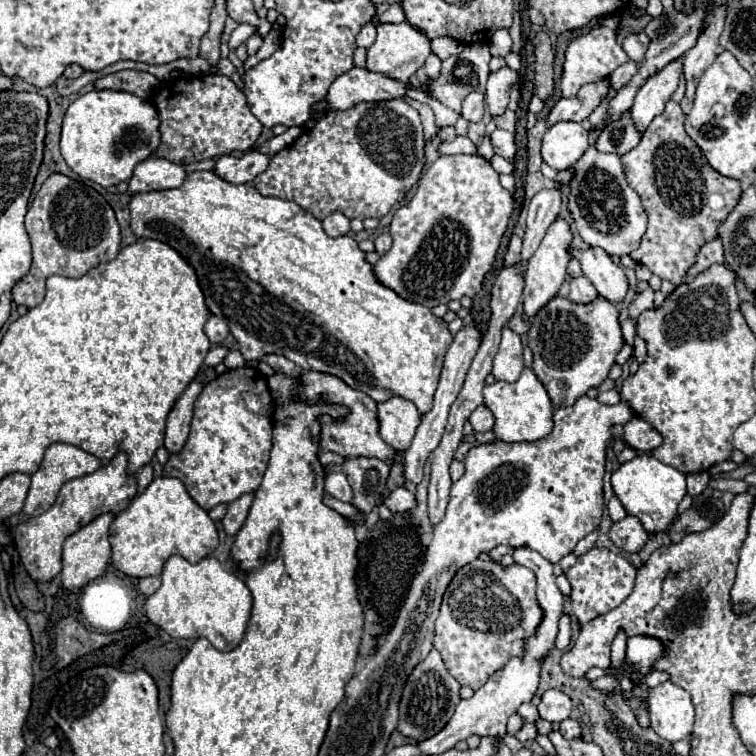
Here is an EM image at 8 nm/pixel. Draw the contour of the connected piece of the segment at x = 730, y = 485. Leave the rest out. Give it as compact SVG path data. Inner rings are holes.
M718 478L710 482L710 488L720 491L732 492L732 494L740 494L746 492L748 484L744 480L734 480L734 478Z

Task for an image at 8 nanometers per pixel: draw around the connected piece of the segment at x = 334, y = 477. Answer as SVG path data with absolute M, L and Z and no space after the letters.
M330 472L326 476L326 492L342 502L350 502L352 500L352 488L346 480L346 476L342 472Z

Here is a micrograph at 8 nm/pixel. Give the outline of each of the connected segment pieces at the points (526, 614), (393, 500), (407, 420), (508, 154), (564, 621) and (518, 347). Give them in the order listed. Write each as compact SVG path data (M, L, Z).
M478 558L466 564L464 568L460 568L452 578L452 582L448 584L448 590L442 600L440 616L436 618L434 648L442 654L448 672L462 686L470 686L472 690L478 690L512 656L522 654L524 640L536 632L540 620L542 620L542 610L536 602L536 576L532 574L532 570L520 564L512 564L504 568L496 562L484 562Z
M396 488L386 500L384 500L384 504L390 508L390 512L408 512L408 510L412 510L412 508L416 508L416 498L414 498L414 494L408 490L408 488Z
M394 396L388 402L378 404L380 436L398 452L406 452L412 444L416 426L420 426L420 418L422 416L416 410L416 406L400 396Z
M496 128L496 130L492 132L490 140L492 140L494 152L496 152L498 156L506 158L508 162L514 162L514 158L516 158L516 150L518 150L518 146L516 146L516 142L514 142L514 134Z
M565 614L559 621L558 636L556 638L555 647L559 650L564 650L568 647L571 641L571 619Z
M510 328L502 330L502 342L498 354L494 356L492 376L504 382L516 382L520 372L524 370L522 362L522 340Z

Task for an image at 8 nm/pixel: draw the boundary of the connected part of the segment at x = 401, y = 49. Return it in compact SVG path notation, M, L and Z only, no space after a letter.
M400 22L400 24L378 24L376 42L368 48L366 68L372 70L372 72L386 74L390 78L408 82L408 78L412 74L416 74L416 70L420 66L424 66L424 58L428 58L428 54L432 54L430 38L424 32L420 32L414 26L410 26L408 22Z

